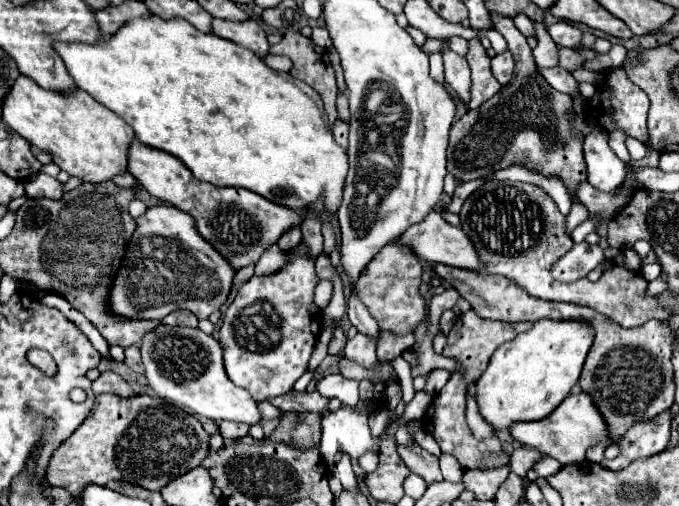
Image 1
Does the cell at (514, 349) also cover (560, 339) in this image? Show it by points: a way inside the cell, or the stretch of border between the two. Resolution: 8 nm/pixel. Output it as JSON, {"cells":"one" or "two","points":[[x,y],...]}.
{"cells":"one","points":[[537,345]]}

